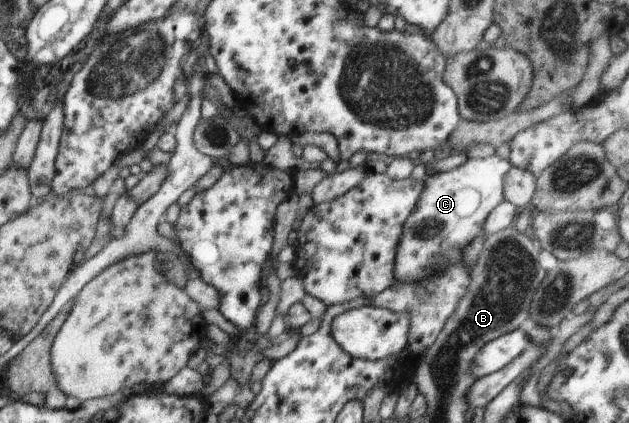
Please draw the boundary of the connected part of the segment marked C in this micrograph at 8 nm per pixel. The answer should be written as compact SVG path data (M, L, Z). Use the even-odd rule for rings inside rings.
M494 154L492 157L468 159L466 163L451 171L439 173L435 177L427 177L417 209L413 209L413 215L409 215L409 221L405 221L401 231L401 245L397 247L399 251L395 261L394 281L399 279L423 281L425 277L433 277L431 273L435 273L435 267L437 271L441 271L447 261L453 263L464 257L465 247L479 235L489 213L504 201L504 179L511 167L509 160Z

